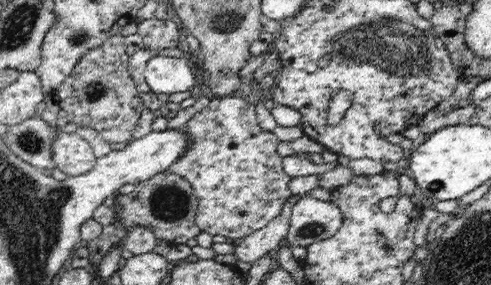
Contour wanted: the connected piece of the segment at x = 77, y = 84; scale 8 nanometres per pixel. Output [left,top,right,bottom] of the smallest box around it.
[52,34,144,144]

